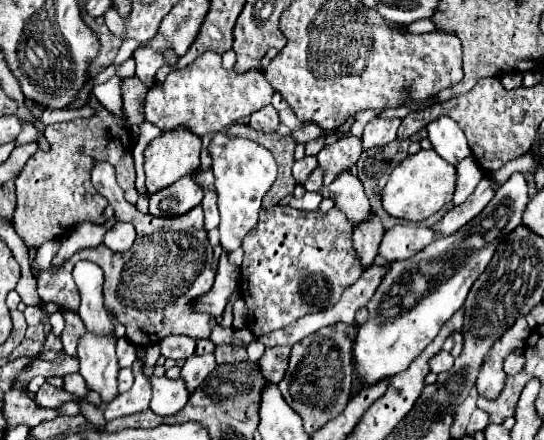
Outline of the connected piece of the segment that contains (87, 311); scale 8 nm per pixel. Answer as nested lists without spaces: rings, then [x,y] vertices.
[[[77,262],[73,268],[73,280],[81,294],[81,308],[79,316],[91,334],[107,336],[113,334],[113,322],[107,316],[101,296],[103,272],[93,262]]]

